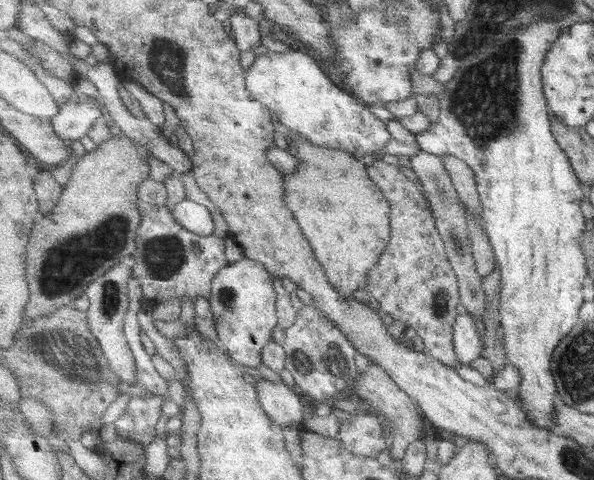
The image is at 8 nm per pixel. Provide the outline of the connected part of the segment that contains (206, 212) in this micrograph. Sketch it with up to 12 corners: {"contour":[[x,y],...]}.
{"contour":[[186,199],[174,215],[194,233],[211,236],[216,223],[210,209]]}

